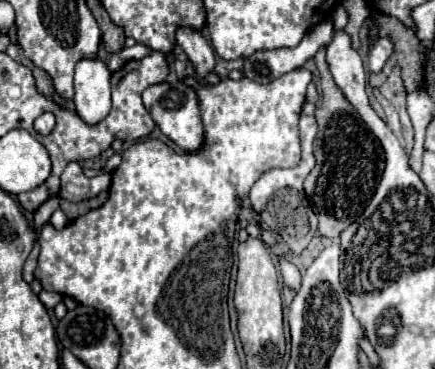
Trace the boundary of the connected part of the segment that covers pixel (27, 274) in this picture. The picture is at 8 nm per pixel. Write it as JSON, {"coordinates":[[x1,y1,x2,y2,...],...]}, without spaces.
{"coordinates":[[36,241,33,248,32,248,30,255,28,256,28,258,24,264,23,272,22,272,23,279,28,284,31,284,31,282,34,280,33,274,34,274,34,270,37,265,39,253,40,253,40,245]]}

